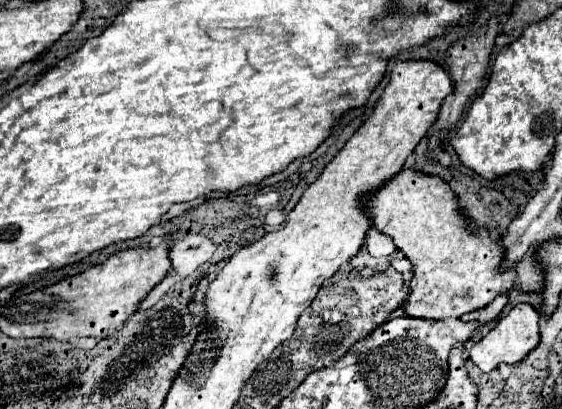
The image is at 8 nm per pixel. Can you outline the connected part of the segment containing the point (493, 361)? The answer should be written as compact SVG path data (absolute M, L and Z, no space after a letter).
M517 304L499 324L471 348L471 360L481 372L491 372L499 364L517 364L539 344L539 312L531 304Z

